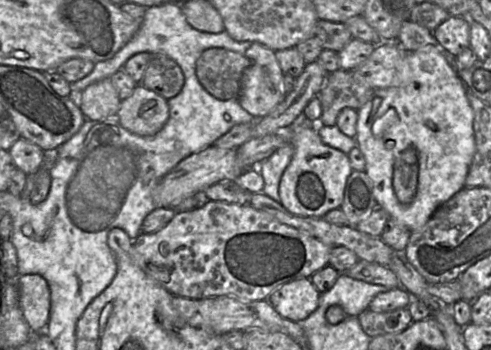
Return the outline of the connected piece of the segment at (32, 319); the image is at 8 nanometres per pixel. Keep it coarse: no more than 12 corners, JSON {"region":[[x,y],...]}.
{"region":[[40,274],[16,279],[31,331],[45,331],[50,288]]}

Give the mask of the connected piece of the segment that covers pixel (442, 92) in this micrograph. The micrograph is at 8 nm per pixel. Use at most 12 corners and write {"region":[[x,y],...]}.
{"region":[[436,44],[357,110],[376,202],[411,232],[466,187],[467,87]]}

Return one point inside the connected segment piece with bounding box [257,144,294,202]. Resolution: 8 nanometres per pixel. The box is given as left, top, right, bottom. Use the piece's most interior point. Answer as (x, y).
(272, 168)

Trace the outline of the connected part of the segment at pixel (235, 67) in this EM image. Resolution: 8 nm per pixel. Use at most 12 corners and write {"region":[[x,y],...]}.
{"region":[[209,48],[196,61],[203,88],[238,98],[248,59]]}

